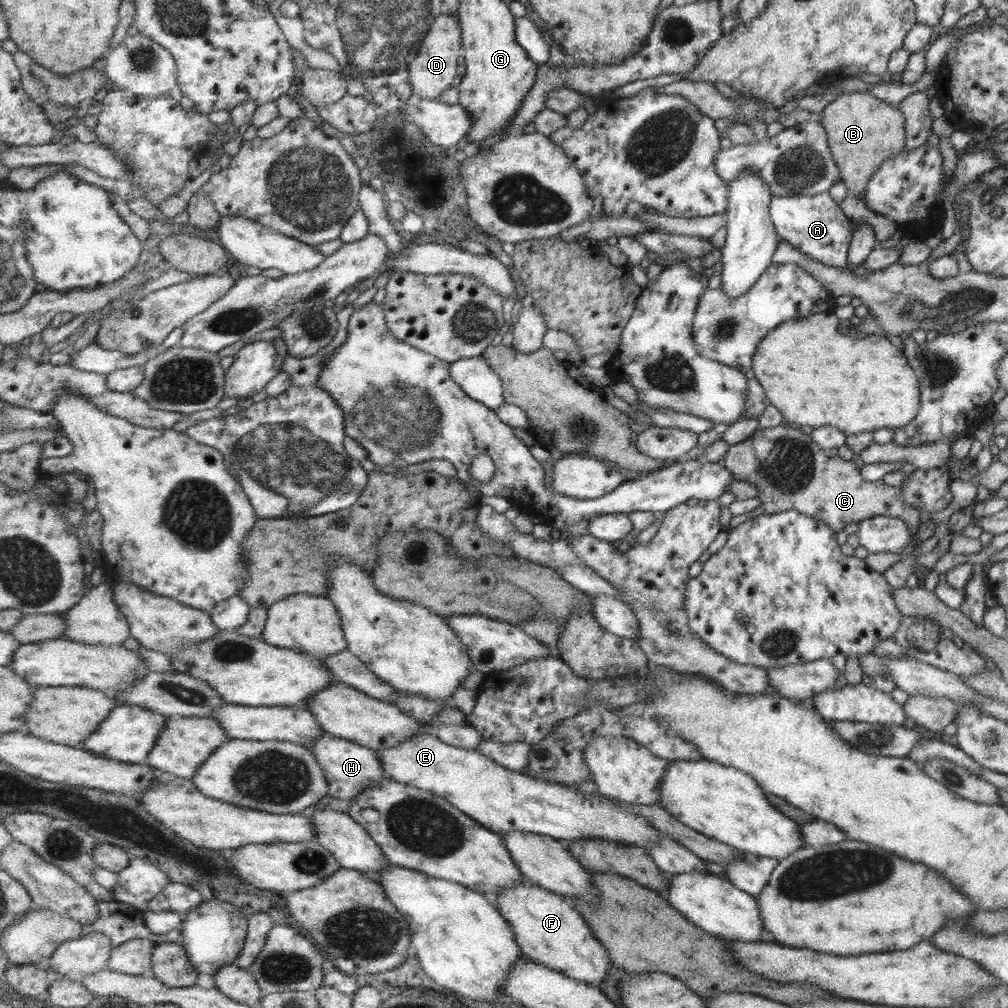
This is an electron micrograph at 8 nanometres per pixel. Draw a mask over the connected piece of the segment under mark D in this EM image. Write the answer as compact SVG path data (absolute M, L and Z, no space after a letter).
M447 13L437 16L429 34L425 36L424 43L414 54L416 59L408 66L414 95L421 99L433 100L448 91L459 74L461 56L464 57L464 38L459 18L447 16Z

